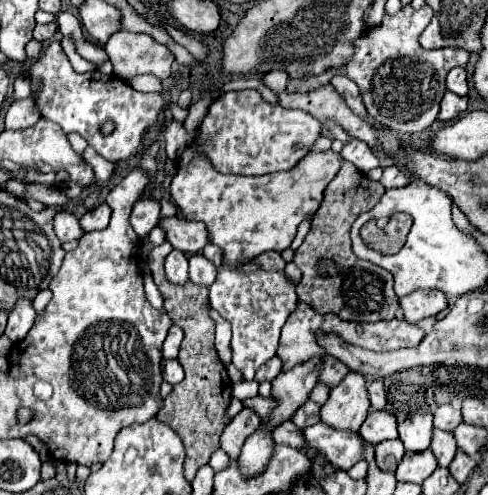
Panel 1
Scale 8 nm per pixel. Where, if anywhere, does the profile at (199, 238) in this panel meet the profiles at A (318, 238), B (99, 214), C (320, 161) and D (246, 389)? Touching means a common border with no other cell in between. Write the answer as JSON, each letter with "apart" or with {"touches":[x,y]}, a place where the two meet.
{"A":"apart","B":"apart","C":{"touches":[199,221]},"D":"apart"}

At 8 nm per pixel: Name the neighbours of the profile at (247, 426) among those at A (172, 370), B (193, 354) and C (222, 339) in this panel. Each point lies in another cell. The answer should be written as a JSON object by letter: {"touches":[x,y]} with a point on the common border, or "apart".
{"A":"apart","B":{"touches":[221,434]},"C":"apart"}

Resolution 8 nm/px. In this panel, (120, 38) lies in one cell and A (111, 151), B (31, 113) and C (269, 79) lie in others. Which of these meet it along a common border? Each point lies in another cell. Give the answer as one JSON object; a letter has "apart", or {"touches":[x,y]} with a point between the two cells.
{"A":{"touches":[120,78]},"B":"apart","C":"apart"}

